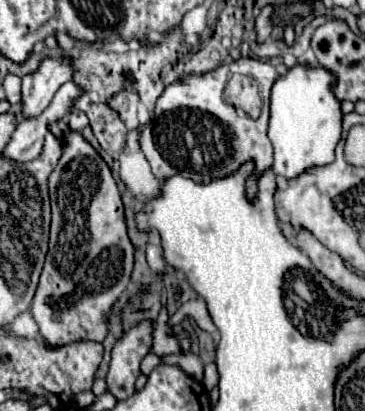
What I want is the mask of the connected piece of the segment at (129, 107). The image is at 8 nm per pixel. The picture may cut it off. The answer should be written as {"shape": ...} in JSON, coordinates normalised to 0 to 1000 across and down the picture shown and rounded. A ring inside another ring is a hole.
{"shape":[[[345,182],[351,192],[351,212],[334,217],[329,226],[318,226],[307,236],[307,246],[296,246],[296,255],[329,280],[329,290],[345,299],[351,316],[378,314],[378,285],[373,285],[373,260],[378,260],[378,226],[367,217],[367,197],[362,182]]]}

